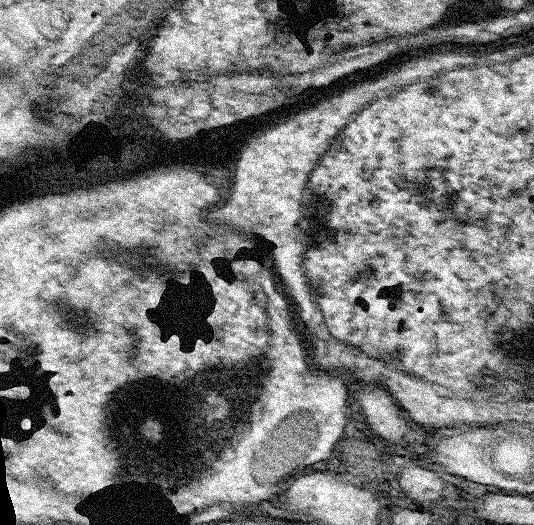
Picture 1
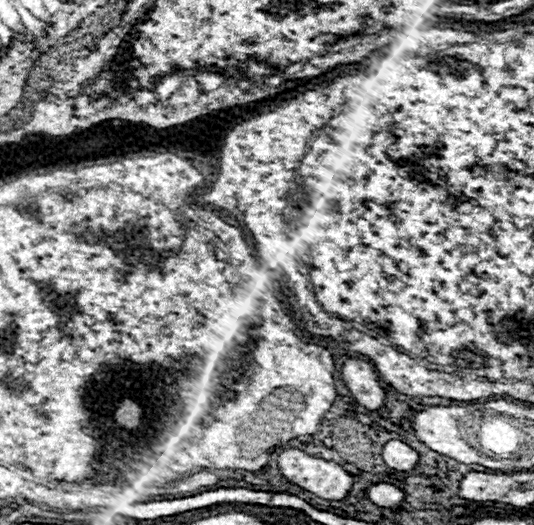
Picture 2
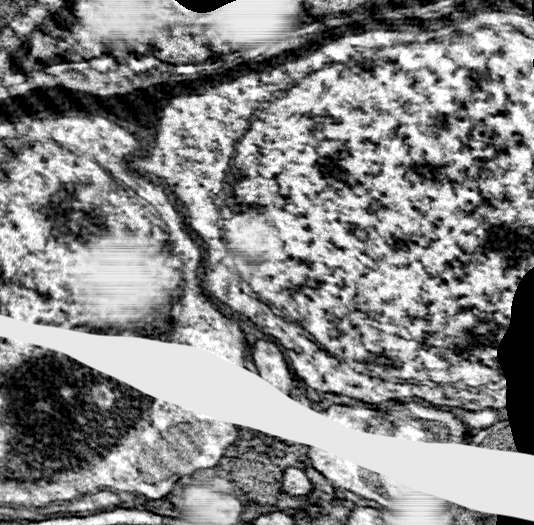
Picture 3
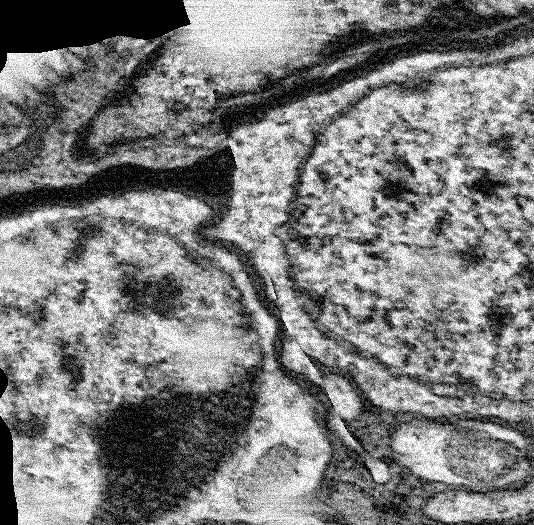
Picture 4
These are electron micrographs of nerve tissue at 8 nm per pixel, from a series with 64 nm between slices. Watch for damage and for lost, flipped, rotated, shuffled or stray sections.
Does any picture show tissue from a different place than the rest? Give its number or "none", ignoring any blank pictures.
none

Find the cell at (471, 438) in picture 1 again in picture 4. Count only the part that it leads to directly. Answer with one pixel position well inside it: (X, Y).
(473, 452)

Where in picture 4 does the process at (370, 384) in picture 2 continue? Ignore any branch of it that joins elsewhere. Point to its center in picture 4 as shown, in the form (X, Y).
(336, 393)

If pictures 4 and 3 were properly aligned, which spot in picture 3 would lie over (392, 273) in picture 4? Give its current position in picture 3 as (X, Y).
(325, 247)

